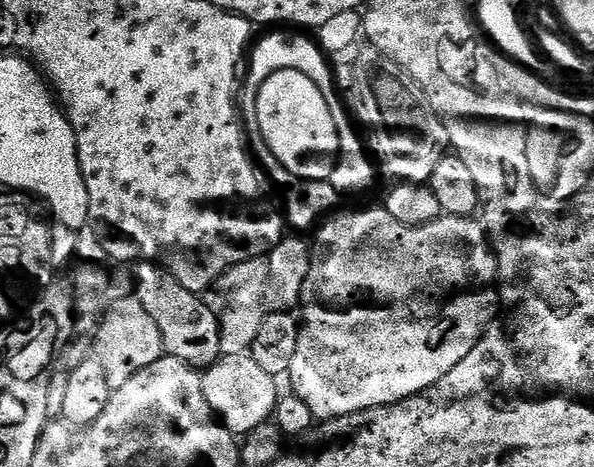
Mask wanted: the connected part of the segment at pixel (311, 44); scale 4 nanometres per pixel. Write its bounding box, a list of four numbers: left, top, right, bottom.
[240,34,342,137]

